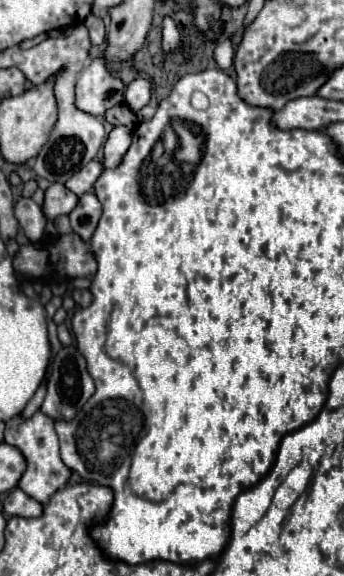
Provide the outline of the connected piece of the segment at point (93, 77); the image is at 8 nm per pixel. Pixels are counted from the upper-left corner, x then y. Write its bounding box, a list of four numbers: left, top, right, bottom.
[74,57,124,117]

